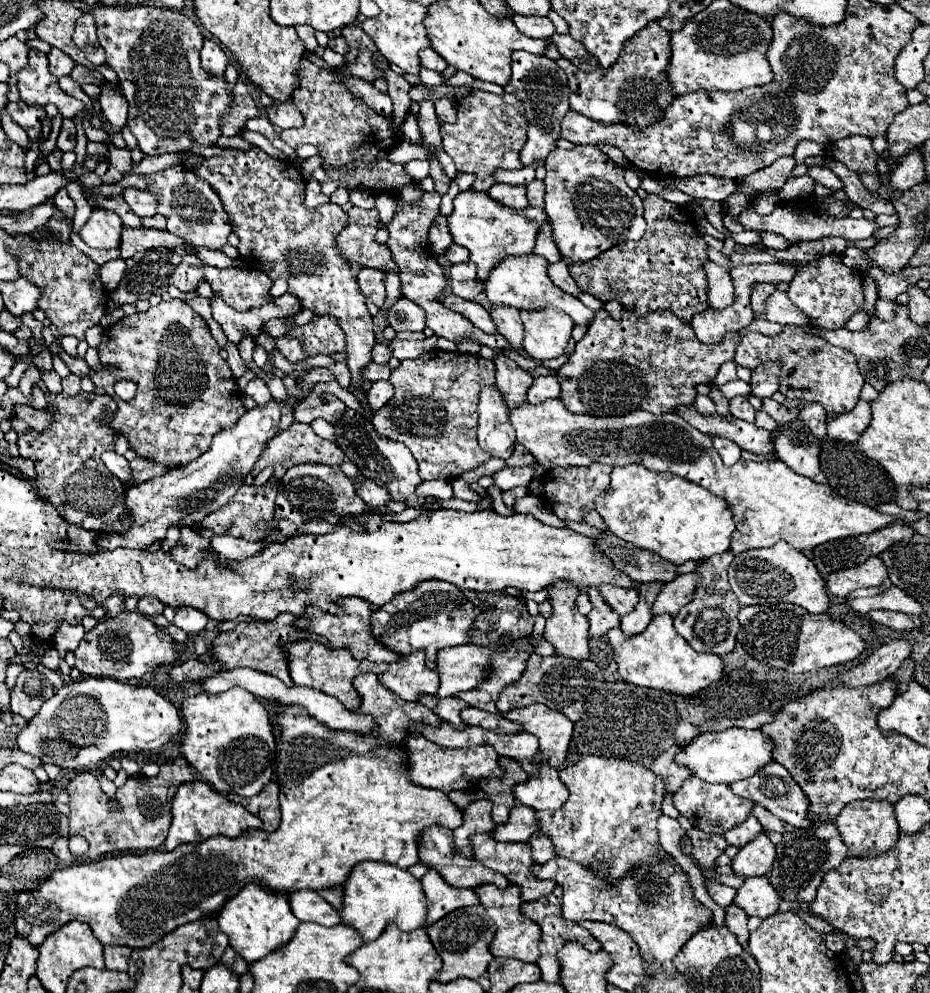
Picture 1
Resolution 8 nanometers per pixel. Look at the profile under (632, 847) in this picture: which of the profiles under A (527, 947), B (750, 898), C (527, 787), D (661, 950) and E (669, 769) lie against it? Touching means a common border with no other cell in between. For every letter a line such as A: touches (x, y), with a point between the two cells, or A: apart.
A: apart
B: apart
C: touches (566, 797)
D: touches (637, 867)
E: touches (659, 777)

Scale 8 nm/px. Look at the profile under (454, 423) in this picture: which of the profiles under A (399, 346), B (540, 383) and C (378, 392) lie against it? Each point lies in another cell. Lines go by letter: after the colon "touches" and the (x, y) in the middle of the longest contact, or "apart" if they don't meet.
A: touches (419, 356)
B: apart
C: touches (391, 396)

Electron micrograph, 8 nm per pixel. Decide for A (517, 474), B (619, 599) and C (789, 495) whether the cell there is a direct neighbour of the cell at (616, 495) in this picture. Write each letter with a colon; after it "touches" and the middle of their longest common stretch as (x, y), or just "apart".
A: apart
B: apart
C: touches (693, 483)

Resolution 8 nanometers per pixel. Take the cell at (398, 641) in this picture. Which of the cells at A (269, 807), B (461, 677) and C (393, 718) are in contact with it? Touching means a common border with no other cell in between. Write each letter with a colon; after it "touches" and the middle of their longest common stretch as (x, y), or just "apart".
A: apart
B: touches (447, 647)
C: apart

